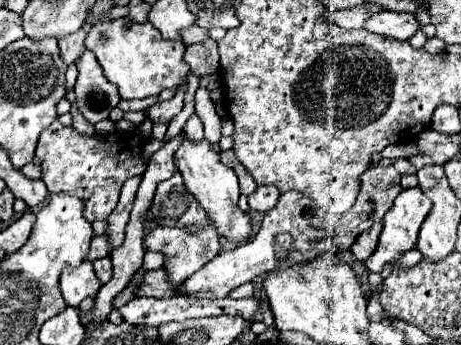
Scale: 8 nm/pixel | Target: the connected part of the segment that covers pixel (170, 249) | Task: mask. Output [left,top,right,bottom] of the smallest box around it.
[145,221,221,285]

